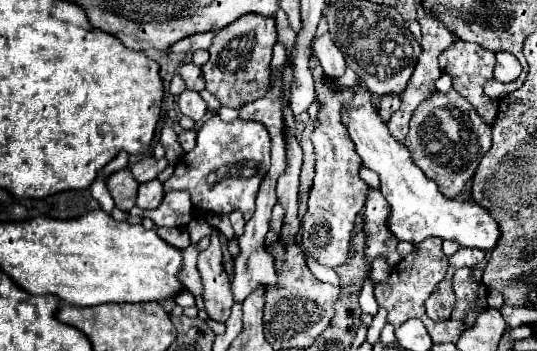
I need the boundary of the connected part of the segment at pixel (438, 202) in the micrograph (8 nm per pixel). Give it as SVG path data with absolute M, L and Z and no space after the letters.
M356 85L352 91L352 99L344 103L340 111L342 123L350 133L362 165L376 171L380 177L380 193L392 207L392 217L388 221L390 231L400 241L408 241L412 245L418 245L422 243L422 239L428 237L440 237L454 239L466 247L492 251L500 239L500 227L496 219L474 201L456 201L440 195L438 185L426 179L426 175L422 175L422 171L412 163L404 143L390 135L388 125L382 121L382 117L378 115L378 107L372 101L372 93L362 85Z

